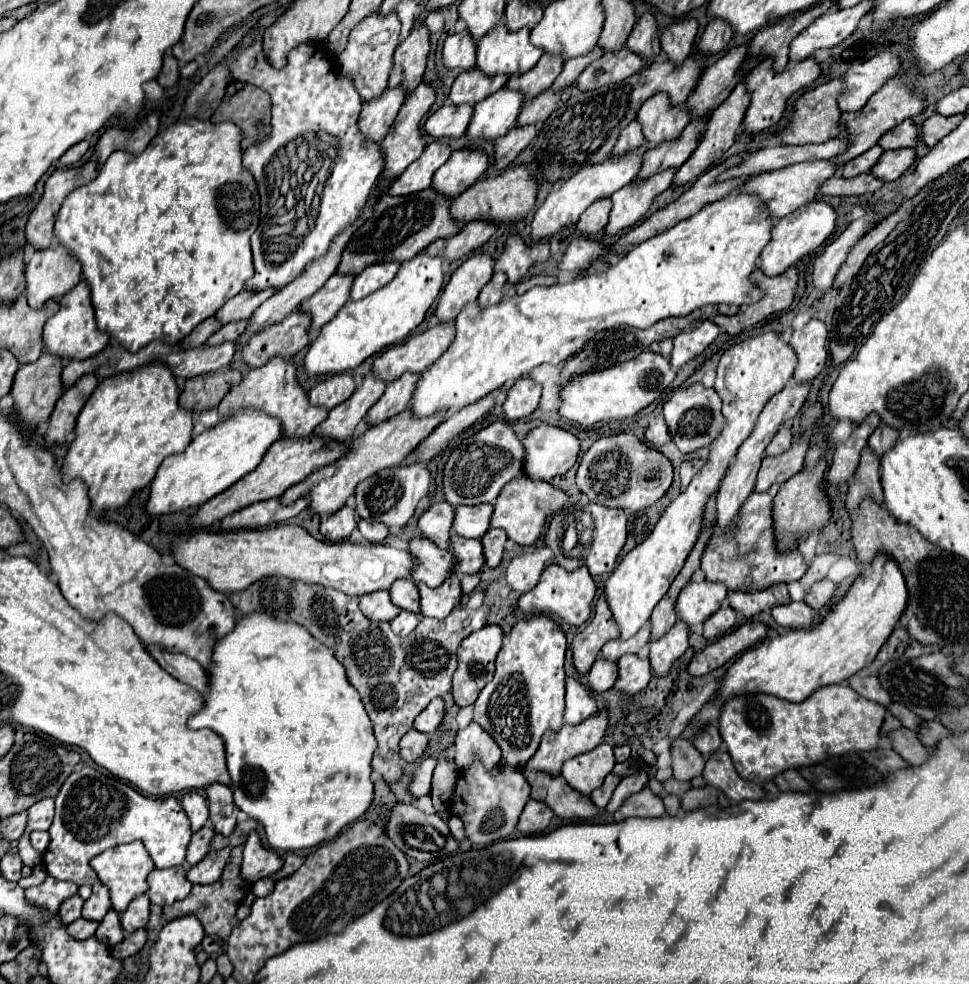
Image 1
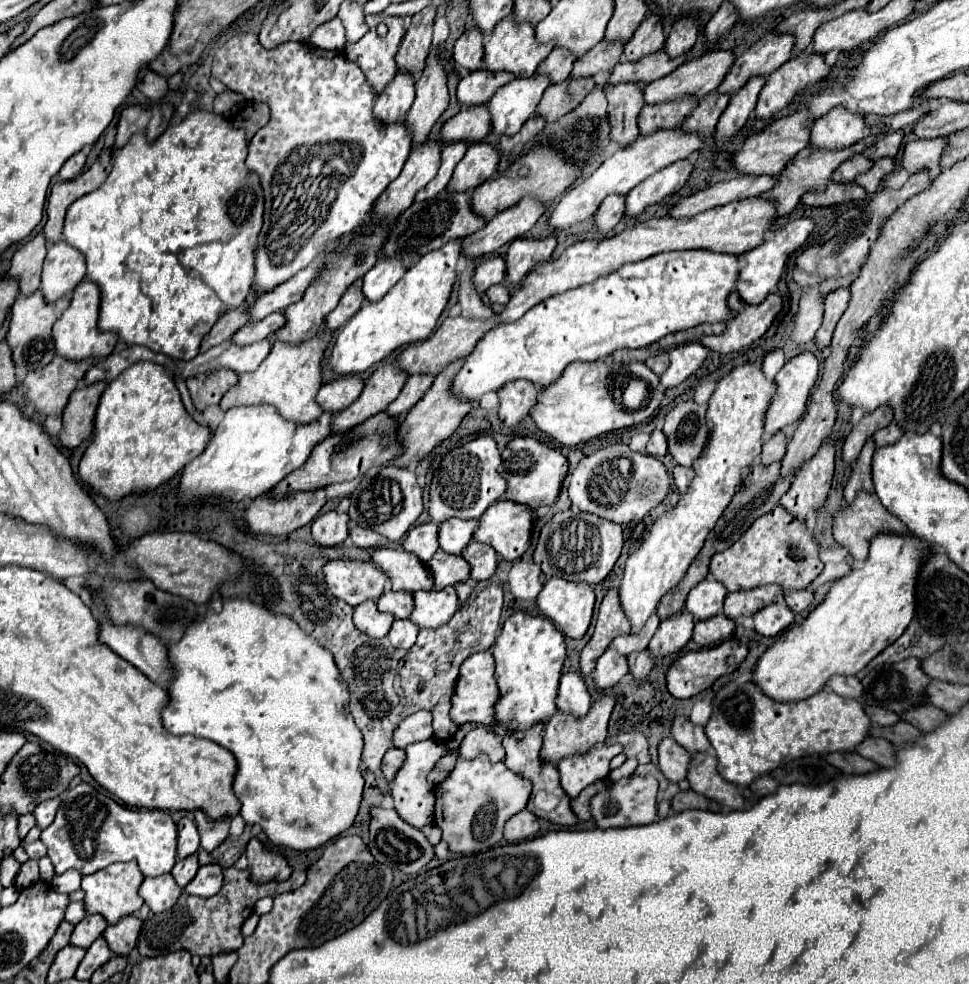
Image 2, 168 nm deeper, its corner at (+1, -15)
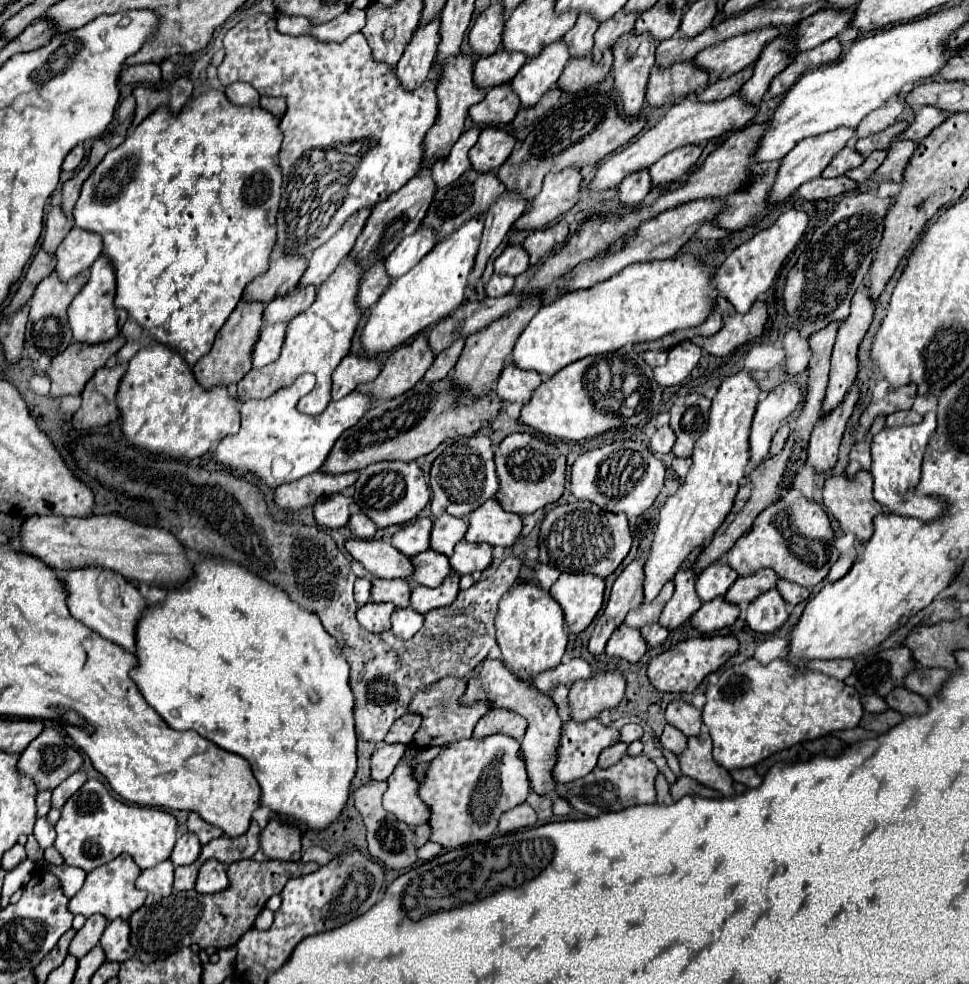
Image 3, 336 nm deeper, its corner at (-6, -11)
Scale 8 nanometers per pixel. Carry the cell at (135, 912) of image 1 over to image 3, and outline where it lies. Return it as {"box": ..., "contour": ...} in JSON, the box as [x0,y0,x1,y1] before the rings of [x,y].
{"box":[99,920,135,962],"contour":[[[127,920],[109,922],[99,944],[105,950],[107,960],[113,960],[113,962],[125,962],[133,958],[135,954],[133,946],[129,944],[129,922]]]}

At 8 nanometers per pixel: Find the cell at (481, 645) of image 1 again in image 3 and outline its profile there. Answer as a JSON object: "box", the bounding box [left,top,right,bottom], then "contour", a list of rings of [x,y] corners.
{"box":[461,658,563,796],"contour":[[[485,658],[481,662],[481,670],[475,672],[473,676],[469,676],[467,690],[461,698],[461,704],[477,704],[477,702],[487,702],[489,708],[509,708],[509,712],[517,712],[519,716],[523,716],[527,720],[527,732],[521,740],[521,754],[523,754],[523,760],[527,766],[531,788],[539,796],[547,796],[549,792],[553,792],[557,782],[553,782],[551,774],[553,774],[553,768],[557,762],[557,748],[559,748],[559,738],[561,738],[561,728],[563,728],[563,722],[557,714],[553,700],[549,696],[541,694],[537,688],[533,690],[529,684],[515,678],[503,666],[501,660]]]}

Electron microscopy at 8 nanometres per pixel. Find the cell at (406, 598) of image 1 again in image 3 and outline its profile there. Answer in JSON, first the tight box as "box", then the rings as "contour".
{"box":[371,578,411,608],"contour":[[[373,578],[373,590],[371,598],[375,602],[393,602],[397,608],[409,606],[411,588],[407,580],[381,580]]]}

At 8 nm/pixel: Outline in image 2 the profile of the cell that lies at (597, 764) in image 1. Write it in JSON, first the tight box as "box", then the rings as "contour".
{"box":[558,744,622,798],"contour":[[[600,744],[590,748],[586,754],[566,756],[558,762],[560,786],[570,798],[576,798],[586,786],[602,780],[610,774],[610,760],[622,752],[622,744]]]}

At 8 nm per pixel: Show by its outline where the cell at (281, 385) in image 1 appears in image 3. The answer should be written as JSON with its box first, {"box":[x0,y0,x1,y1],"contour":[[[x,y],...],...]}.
{"box":[237,258,361,414],"contour":[[[345,258],[337,270],[321,284],[317,298],[311,308],[295,316],[287,324],[287,334],[283,342],[281,356],[263,368],[251,368],[245,378],[237,384],[237,398],[239,402],[251,398],[267,398],[277,390],[293,384],[301,374],[315,374],[317,384],[315,388],[297,402],[297,410],[303,414],[321,414],[323,408],[331,402],[331,374],[339,366],[339,362],[347,356],[351,348],[351,338],[355,334],[357,322],[361,318],[361,310],[355,306],[355,296],[359,290],[361,270],[353,264],[351,258]]]}

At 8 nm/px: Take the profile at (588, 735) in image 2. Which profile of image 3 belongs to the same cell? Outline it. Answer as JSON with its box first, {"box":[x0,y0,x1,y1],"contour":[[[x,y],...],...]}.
{"box":[569,672,625,722],"contour":[[[601,672],[591,680],[575,682],[569,690],[569,716],[573,722],[599,718],[603,710],[619,706],[625,694],[625,678],[621,672]]]}

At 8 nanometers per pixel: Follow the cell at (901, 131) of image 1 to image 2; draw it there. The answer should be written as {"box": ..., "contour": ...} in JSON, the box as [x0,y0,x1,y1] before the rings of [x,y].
{"box":[864,130,904,160],"contour":[[[902,130],[888,132],[886,136],[878,138],[872,146],[868,146],[868,148],[864,150],[864,156],[870,158],[870,160],[878,160],[878,158],[884,158],[884,156],[894,158],[894,156],[898,154],[898,150],[900,150],[902,138],[904,138],[904,132],[902,132]]]}

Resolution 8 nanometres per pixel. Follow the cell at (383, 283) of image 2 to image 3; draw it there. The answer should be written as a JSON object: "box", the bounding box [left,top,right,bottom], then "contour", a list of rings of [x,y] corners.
{"box":[385,230,435,280],"contour":[[[417,230],[403,238],[401,244],[385,258],[385,270],[395,280],[407,274],[431,248],[435,246],[435,236],[431,230]]]}

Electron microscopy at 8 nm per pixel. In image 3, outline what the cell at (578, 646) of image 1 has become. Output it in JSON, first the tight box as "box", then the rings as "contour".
{"box":[589,560,643,656],"contour":[[[633,560],[615,580],[607,608],[593,630],[593,636],[589,640],[589,652],[593,656],[605,652],[605,644],[611,638],[611,634],[617,630],[617,626],[623,624],[627,612],[639,608],[641,602],[643,602],[643,560]]]}

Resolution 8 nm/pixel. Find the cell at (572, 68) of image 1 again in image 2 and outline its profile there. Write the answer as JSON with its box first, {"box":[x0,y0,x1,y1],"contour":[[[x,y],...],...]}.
{"box":[570,38,624,78],"contour":[[[606,38],[600,40],[590,52],[586,52],[576,60],[574,72],[570,76],[582,78],[582,76],[596,76],[598,72],[610,72],[622,56],[622,50],[624,50],[622,46],[624,44],[620,40],[614,40],[614,42]]]}

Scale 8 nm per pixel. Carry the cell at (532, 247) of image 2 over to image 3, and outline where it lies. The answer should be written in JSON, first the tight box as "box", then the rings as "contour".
{"box":[523,220,569,266],"contour":[[[565,220],[557,222],[555,226],[531,232],[523,240],[523,250],[529,254],[531,266],[535,266],[543,256],[547,256],[549,252],[553,252],[559,244],[563,244],[565,238],[567,238],[567,234],[569,234],[569,224]]]}

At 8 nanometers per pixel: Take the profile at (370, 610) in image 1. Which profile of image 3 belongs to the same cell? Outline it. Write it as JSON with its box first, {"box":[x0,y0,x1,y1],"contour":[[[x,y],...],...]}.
{"box":[357,602,395,632],"contour":[[[367,602],[365,606],[361,606],[357,610],[357,620],[359,624],[369,630],[369,632],[385,632],[389,630],[389,620],[391,620],[391,614],[393,614],[395,606],[393,604],[377,604],[377,602]]]}

